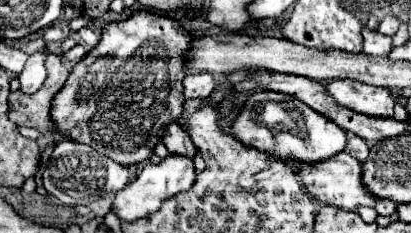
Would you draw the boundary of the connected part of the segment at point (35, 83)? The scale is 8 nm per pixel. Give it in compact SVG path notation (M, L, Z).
M42 47L42 49L38 49L36 53L32 53L28 57L22 73L18 75L20 89L24 93L34 93L34 91L38 91L42 87L42 83L46 79L46 67L44 67L44 63L46 63L48 53L50 53L48 47Z

